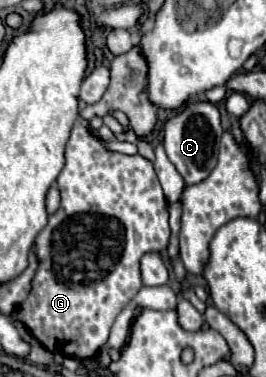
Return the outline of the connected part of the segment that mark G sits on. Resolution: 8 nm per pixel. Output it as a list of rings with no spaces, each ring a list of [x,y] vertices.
[[[80,122],[74,124],[72,132],[70,132],[70,138],[66,142],[66,152],[64,152],[64,158],[66,158],[66,164],[62,168],[62,172],[58,174],[58,190],[60,190],[60,196],[62,196],[62,202],[60,202],[60,208],[56,214],[52,214],[48,218],[48,224],[46,228],[38,234],[38,240],[36,240],[36,256],[38,256],[38,272],[32,280],[32,292],[30,296],[26,298],[26,302],[20,304],[18,312],[16,312],[16,318],[32,332],[34,338],[38,338],[42,342],[42,346],[46,346],[50,352],[54,354],[62,354],[62,356],[76,356],[76,358],[94,358],[102,346],[106,344],[108,340],[108,334],[110,334],[110,326],[114,322],[114,318],[120,314],[120,310],[136,296],[136,292],[142,288],[142,280],[140,280],[140,258],[142,254],[146,252],[160,252],[168,246],[168,238],[170,238],[170,226],[168,226],[168,202],[162,194],[162,188],[160,188],[160,182],[156,178],[156,172],[154,172],[154,166],[152,162],[148,162],[146,158],[142,158],[140,154],[136,156],[126,156],[126,154],[118,154],[118,152],[108,152],[100,140],[96,136],[92,136],[92,132],[82,126]]]

